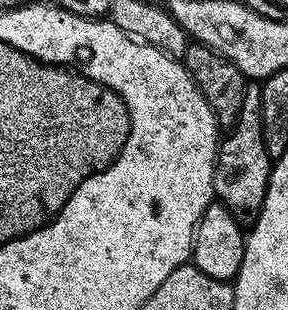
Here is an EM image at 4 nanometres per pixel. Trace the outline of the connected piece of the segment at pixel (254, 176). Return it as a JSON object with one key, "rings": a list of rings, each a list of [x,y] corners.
{"rings":[[[247,80],[238,122],[227,133],[230,134],[221,138],[218,160],[214,163],[214,196],[217,204],[228,207],[239,225],[249,227],[264,207],[272,168],[272,159],[262,138],[262,82]]]}

